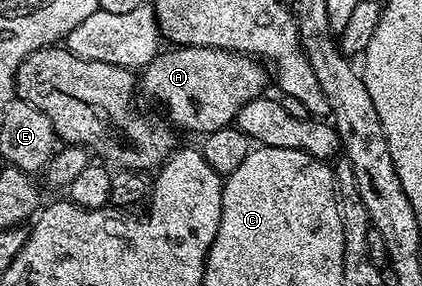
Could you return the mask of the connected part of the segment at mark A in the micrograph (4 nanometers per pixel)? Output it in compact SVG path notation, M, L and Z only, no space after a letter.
M179 46L169 49L161 51L143 68L140 84L141 87L143 84L148 95L163 102L169 116L186 130L198 131L202 136L218 131L237 119L240 108L244 108L248 100L256 100L267 93L266 70L258 63L261 61L257 57L207 46Z

